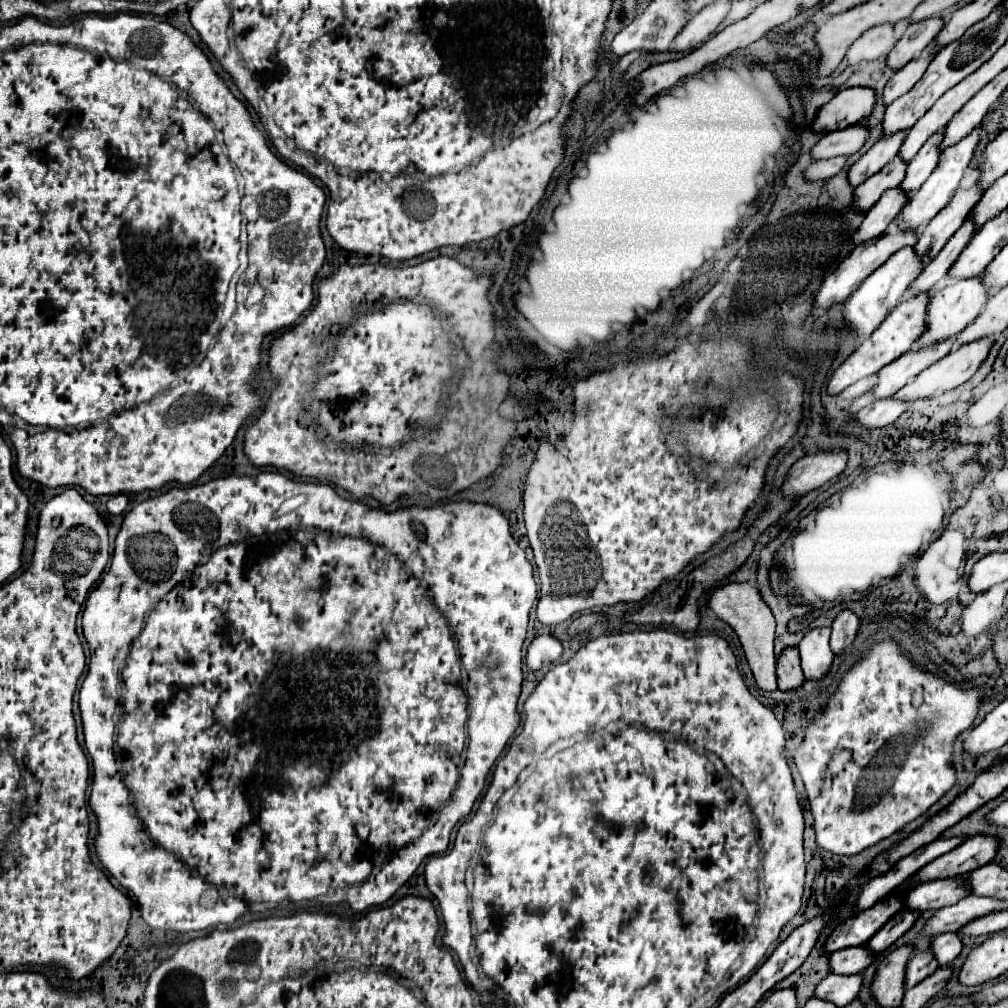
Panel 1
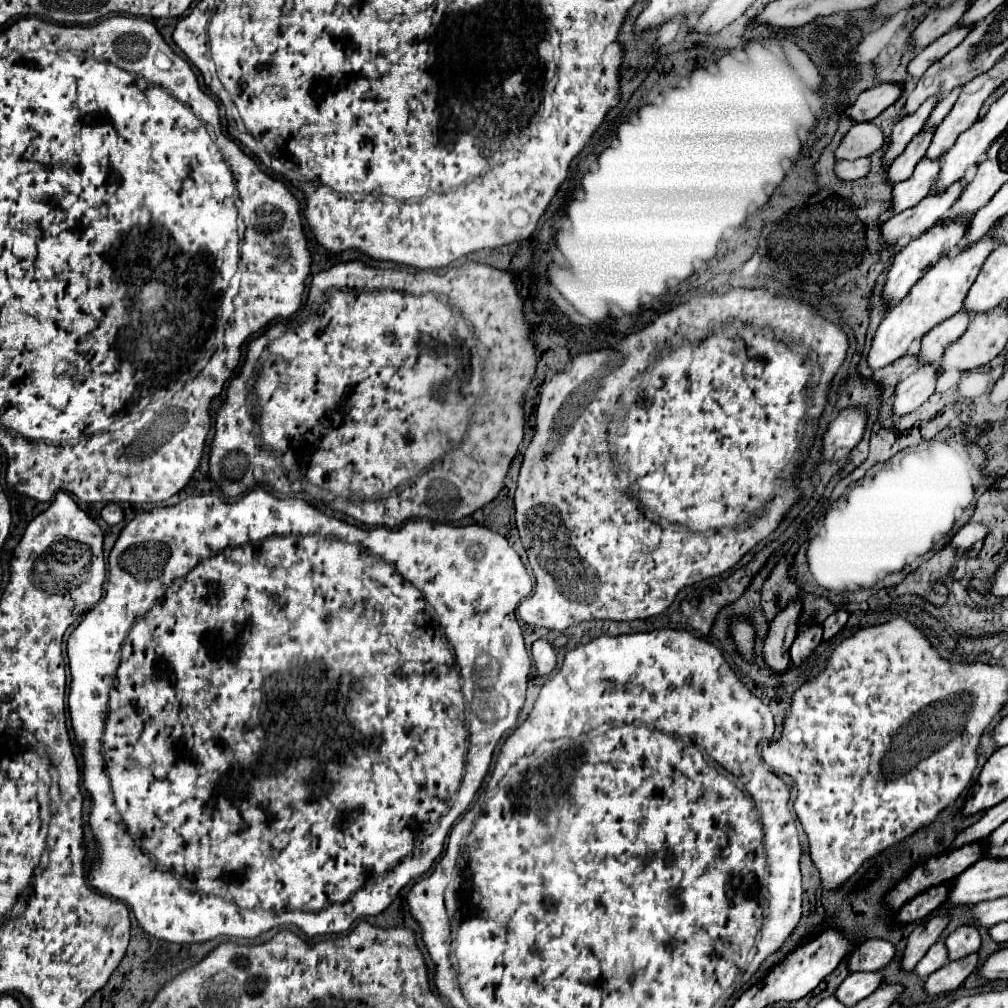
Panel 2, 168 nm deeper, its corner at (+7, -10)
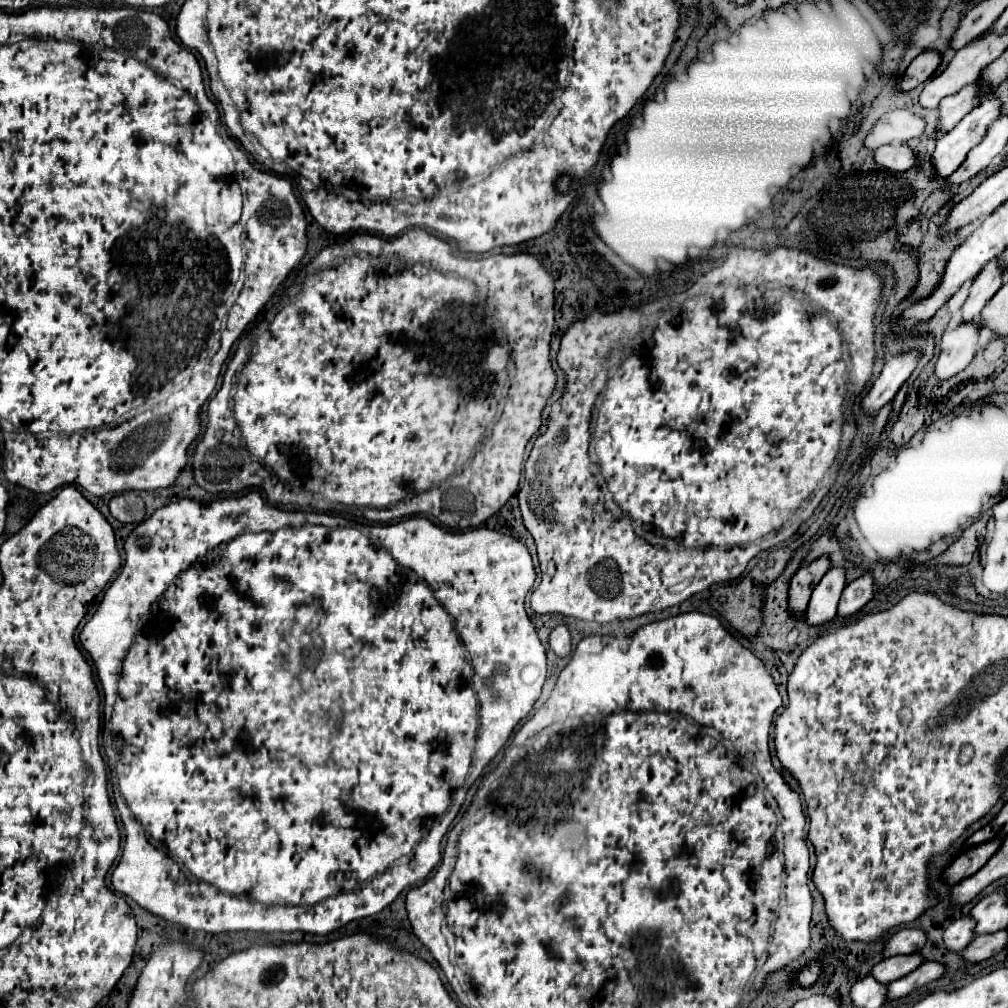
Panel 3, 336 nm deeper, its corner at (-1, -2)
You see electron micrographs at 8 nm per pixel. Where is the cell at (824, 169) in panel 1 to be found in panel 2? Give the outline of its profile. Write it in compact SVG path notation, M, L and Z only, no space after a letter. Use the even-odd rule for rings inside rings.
M858 158L858 160L852 160L852 162L850 160L840 160L834 166L834 174L840 180L858 180L858 178L868 174L868 168L870 168L868 158Z

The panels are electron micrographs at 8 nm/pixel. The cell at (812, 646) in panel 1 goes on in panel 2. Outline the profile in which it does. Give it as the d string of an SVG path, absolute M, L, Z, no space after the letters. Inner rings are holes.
M810 626L802 630L790 648L792 664L800 666L820 646L820 642L822 642L822 626Z

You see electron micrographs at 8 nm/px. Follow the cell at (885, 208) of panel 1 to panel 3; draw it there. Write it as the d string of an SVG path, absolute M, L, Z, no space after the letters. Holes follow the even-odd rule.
M992 96L964 116L952 132L940 136L936 150L932 152L932 164L940 176L950 176L964 160L970 148L982 142L988 126L1002 116L1002 102Z

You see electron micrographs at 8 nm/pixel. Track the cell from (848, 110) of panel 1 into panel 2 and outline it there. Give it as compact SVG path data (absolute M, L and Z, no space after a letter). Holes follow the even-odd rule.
M880 84L876 88L864 90L858 96L858 100L844 110L844 114L852 122L870 122L890 104L894 104L898 96L900 96L900 88L896 84Z

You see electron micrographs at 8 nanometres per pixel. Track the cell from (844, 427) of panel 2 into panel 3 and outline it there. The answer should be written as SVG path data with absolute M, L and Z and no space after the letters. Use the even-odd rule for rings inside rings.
M910 350L910 352L902 352L894 358L890 358L884 364L884 370L880 374L880 378L872 384L870 392L866 394L866 398L862 400L862 406L868 412L880 410L886 402L890 402L898 388L910 378L910 374L914 372L916 364L920 360L920 352L918 350Z

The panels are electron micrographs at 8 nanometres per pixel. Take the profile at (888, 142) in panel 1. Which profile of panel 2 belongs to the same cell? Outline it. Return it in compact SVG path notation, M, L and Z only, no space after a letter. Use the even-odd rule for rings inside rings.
M928 98L928 100L918 108L918 112L914 112L912 116L902 118L902 120L894 126L892 134L888 136L888 148L886 148L884 156L882 156L882 166L884 166L884 168L888 168L890 162L892 162L896 156L900 156L900 152L904 152L904 148L908 146L908 142L912 140L912 136L916 136L916 134L920 132L920 128L926 124L926 120L928 120L928 116L930 116L930 112L932 112L932 108L936 106L938 100L940 100L940 98Z

